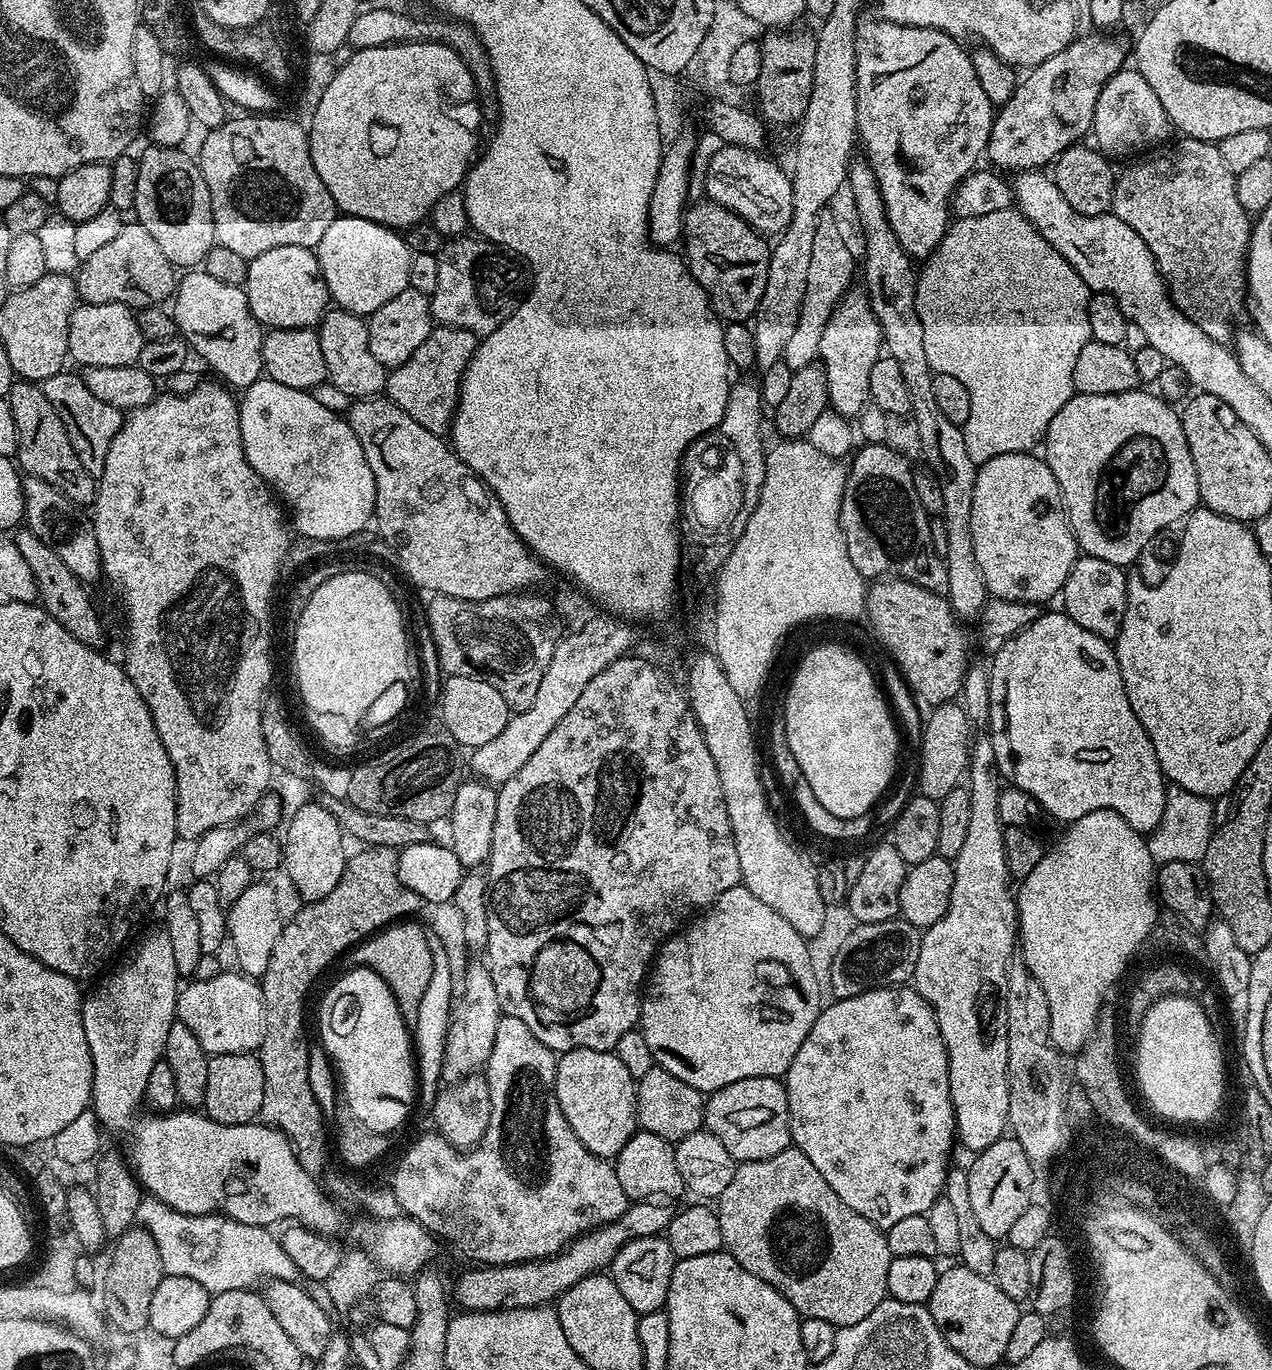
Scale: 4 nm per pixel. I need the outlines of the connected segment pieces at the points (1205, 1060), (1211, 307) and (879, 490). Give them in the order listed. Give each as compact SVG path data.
M1169 995L1153 1002L1140 1024L1136 1042L1136 1080L1148 1104L1160 1116L1181 1120L1184 1124L1204 1124L1220 1104L1220 1073L1224 1070L1221 1037L1211 1028L1199 999L1191 995Z
M1207 140L1180 141L1165 156L1132 164L1117 175L1112 212L1140 235L1154 254L1160 276L1168 287L1172 304L1218 344L1227 345L1233 335L1232 319L1246 308L1248 290L1248 243L1253 217L1238 200L1237 173L1226 166L1219 147Z
M888 442L865 443L864 449L851 457L852 464L847 465L840 525L850 562L854 562L854 570L861 572L865 578L887 574L914 582L931 592L947 593L946 566L937 541L936 544L932 541L929 514L922 510L918 490L914 490L914 465L890 445Z

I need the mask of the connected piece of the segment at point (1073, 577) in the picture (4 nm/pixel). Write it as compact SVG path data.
M1081 555L1074 562L1070 574L1064 583L1062 593L1062 610L1078 626L1090 630L1090 634L1098 634L1106 641L1115 641L1120 633L1122 618L1126 614L1126 602L1128 601L1129 573L1119 564L1102 562L1102 558Z

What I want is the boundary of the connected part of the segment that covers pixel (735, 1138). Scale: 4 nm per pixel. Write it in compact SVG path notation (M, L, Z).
M775 1076L742 1078L742 1082L730 1082L730 1086L711 1093L704 1106L704 1128L712 1132L738 1162L765 1160L782 1154L782 1150L792 1144L785 1081Z

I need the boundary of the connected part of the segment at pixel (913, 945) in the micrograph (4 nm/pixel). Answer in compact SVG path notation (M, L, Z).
M903 918L873 924L857 924L853 933L840 945L834 957L833 969L830 970L830 984L833 986L835 999L854 998L854 994L862 994L871 988L894 988L907 985L918 966L921 935L921 929L915 928Z

